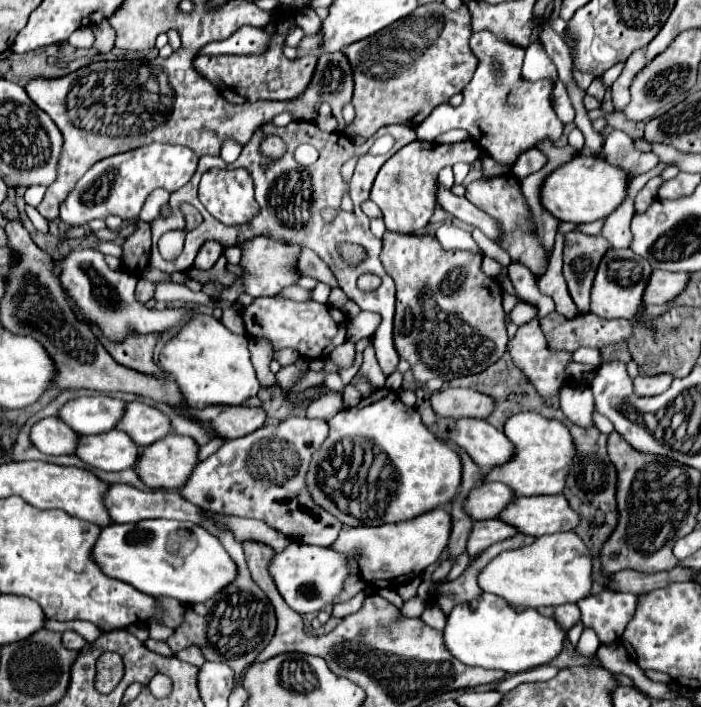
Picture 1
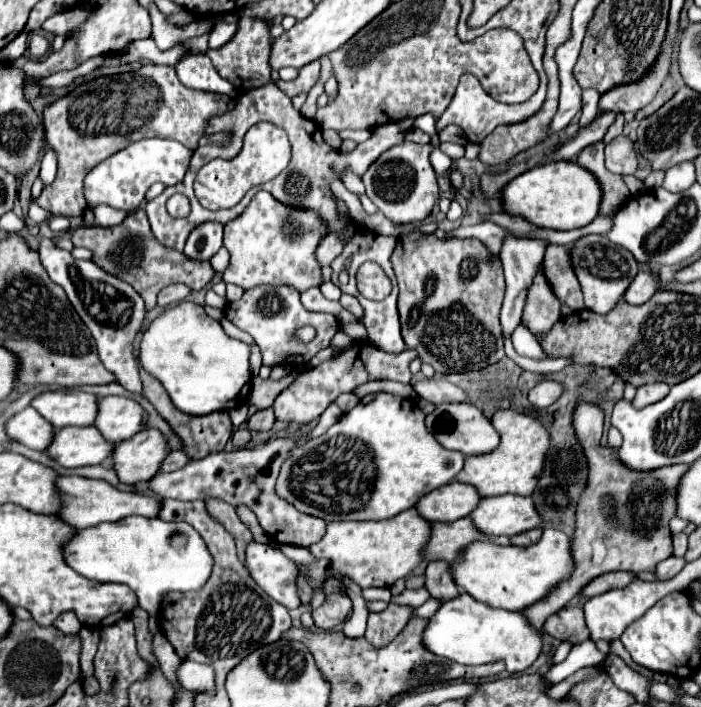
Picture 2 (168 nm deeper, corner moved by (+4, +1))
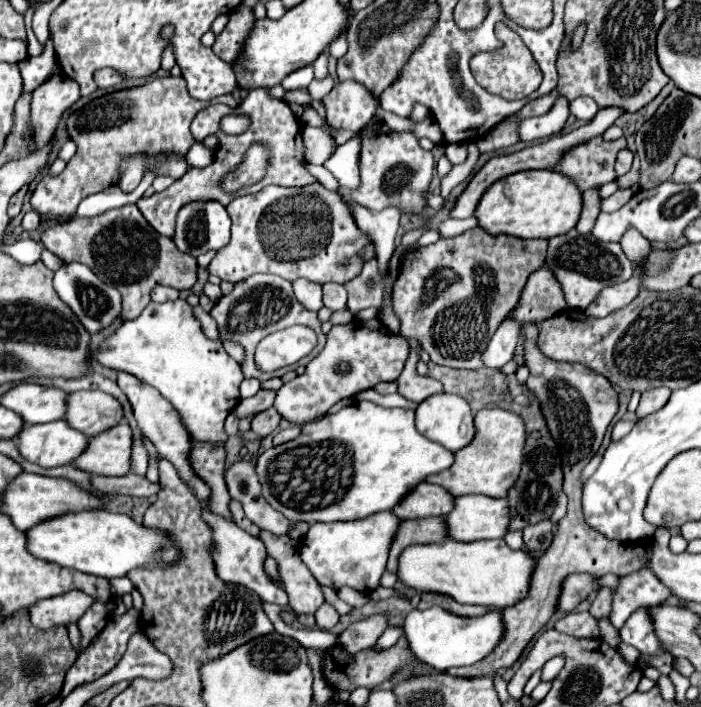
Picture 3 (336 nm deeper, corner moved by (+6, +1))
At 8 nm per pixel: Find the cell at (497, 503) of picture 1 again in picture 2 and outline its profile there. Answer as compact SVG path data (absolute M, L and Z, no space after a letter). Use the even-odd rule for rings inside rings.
M454 481L424 495L414 509L426 521L456 521L468 517L478 505L478 501L480 495L472 485Z

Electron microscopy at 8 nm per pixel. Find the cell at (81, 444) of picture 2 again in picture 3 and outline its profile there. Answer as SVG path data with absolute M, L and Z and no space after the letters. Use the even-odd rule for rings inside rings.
M64 419L60 421L52 421L52 423L44 423L44 425L26 425L20 435L18 435L18 451L22 457L26 457L32 463L38 463L40 467L60 467L60 465L70 465L74 463L84 449L88 447L88 437L84 437L84 433L72 429Z

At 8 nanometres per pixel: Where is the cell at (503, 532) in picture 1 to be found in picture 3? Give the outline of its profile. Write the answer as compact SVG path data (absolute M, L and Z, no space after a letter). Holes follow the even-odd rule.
M428 517L428 519L412 519L412 521L402 521L400 529L396 533L396 539L390 549L388 557L388 571L398 573L398 559L400 553L410 547L410 545L428 545L428 543L440 543L446 541L448 537L448 527L444 517Z

